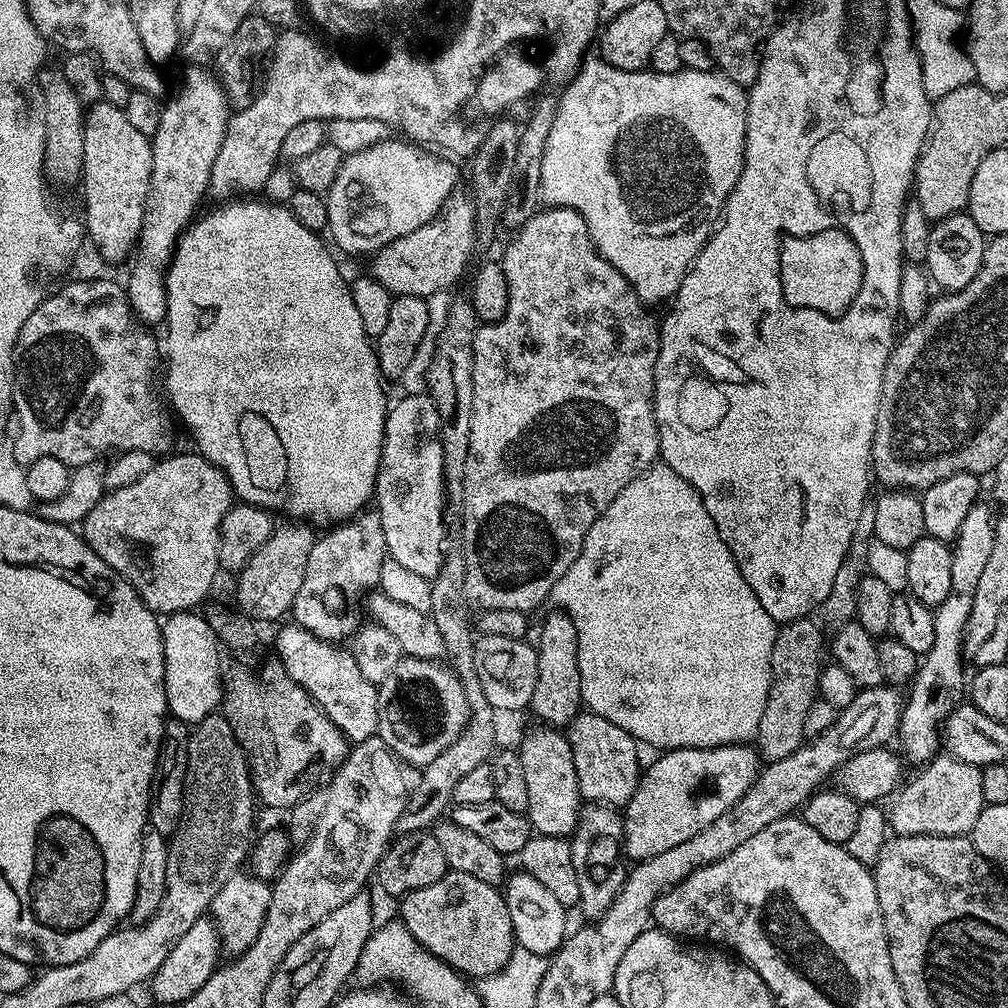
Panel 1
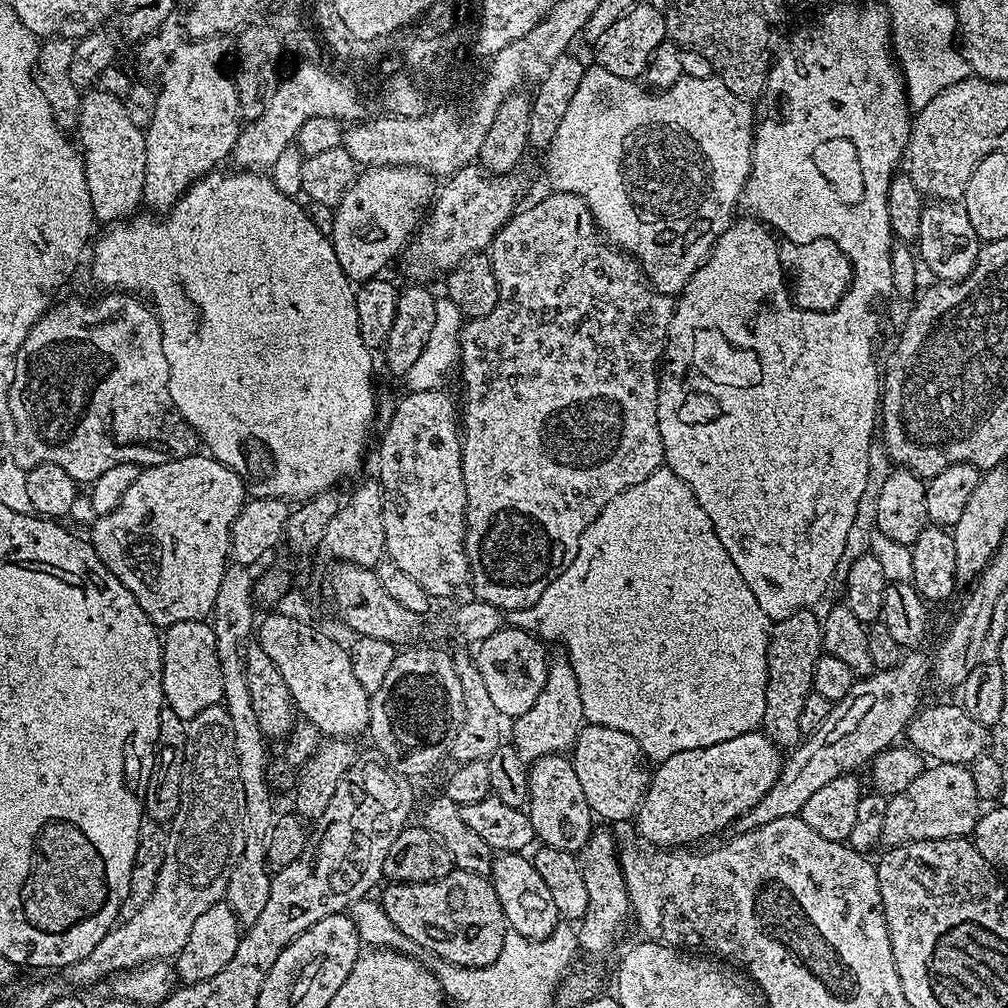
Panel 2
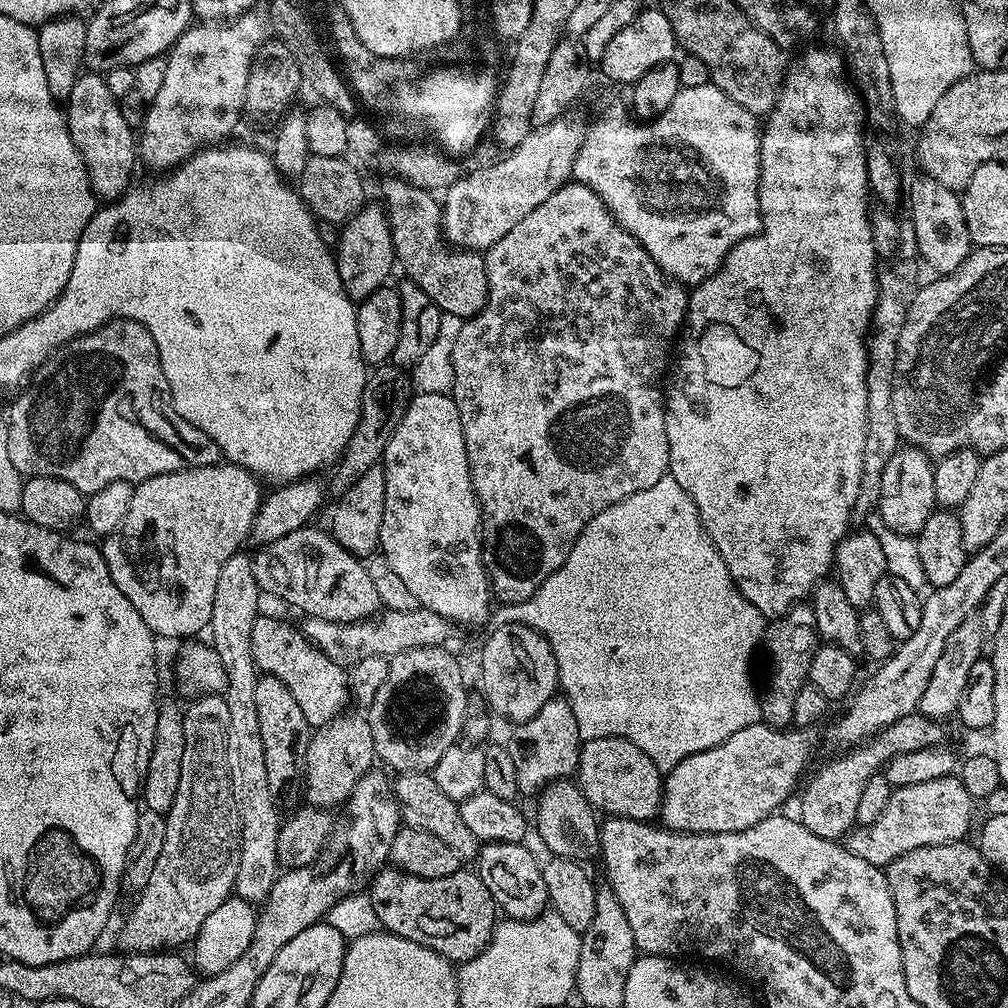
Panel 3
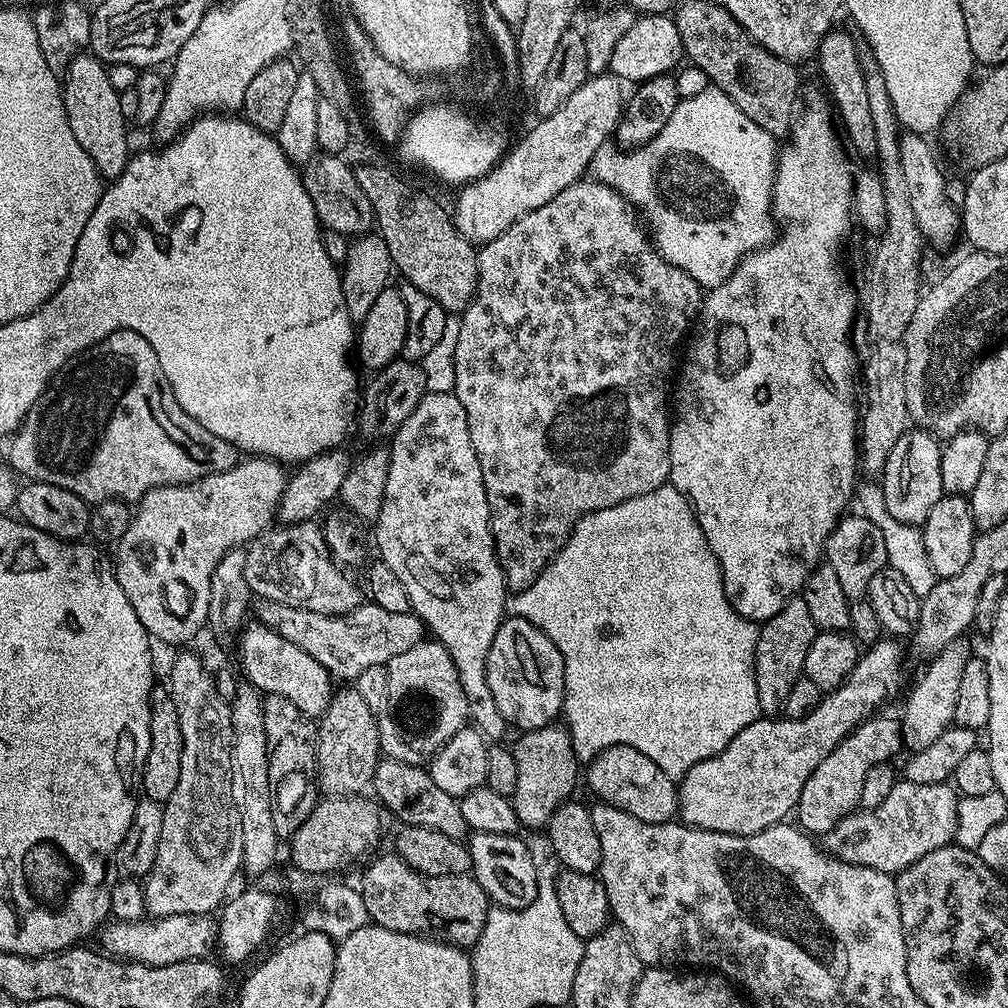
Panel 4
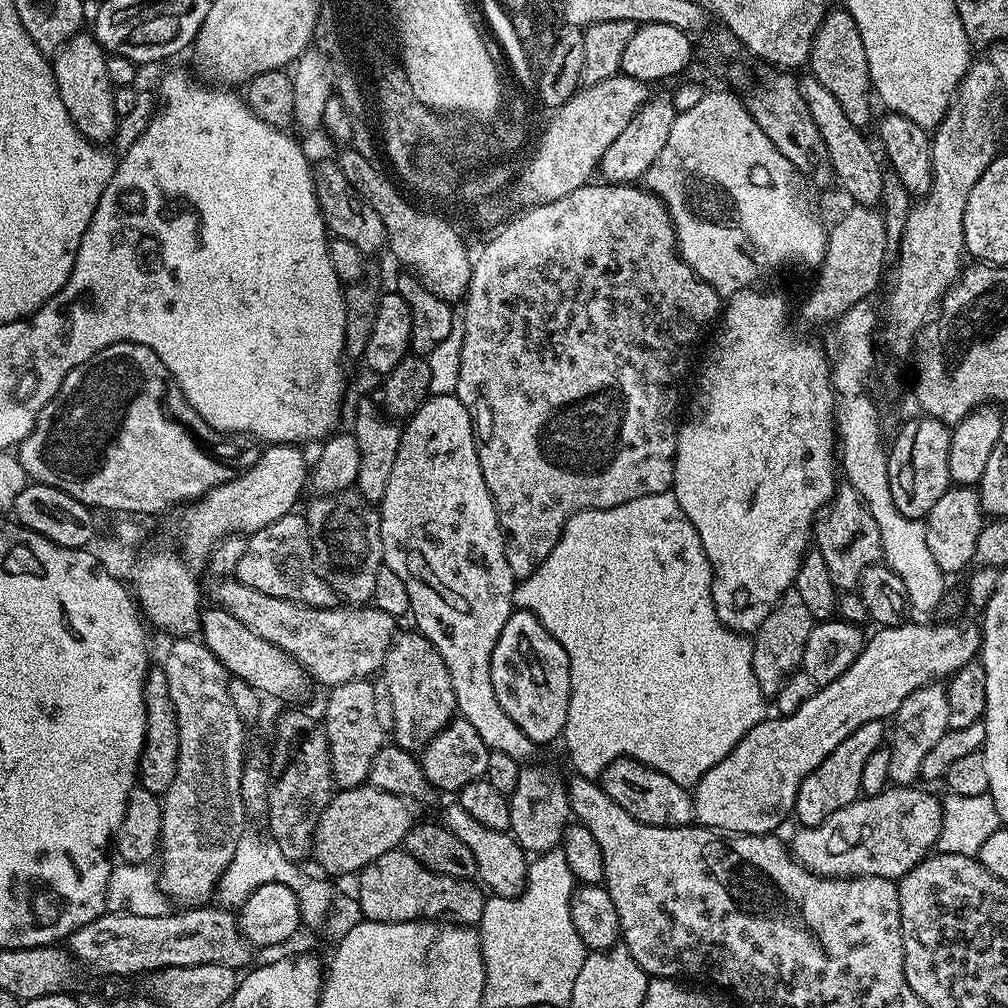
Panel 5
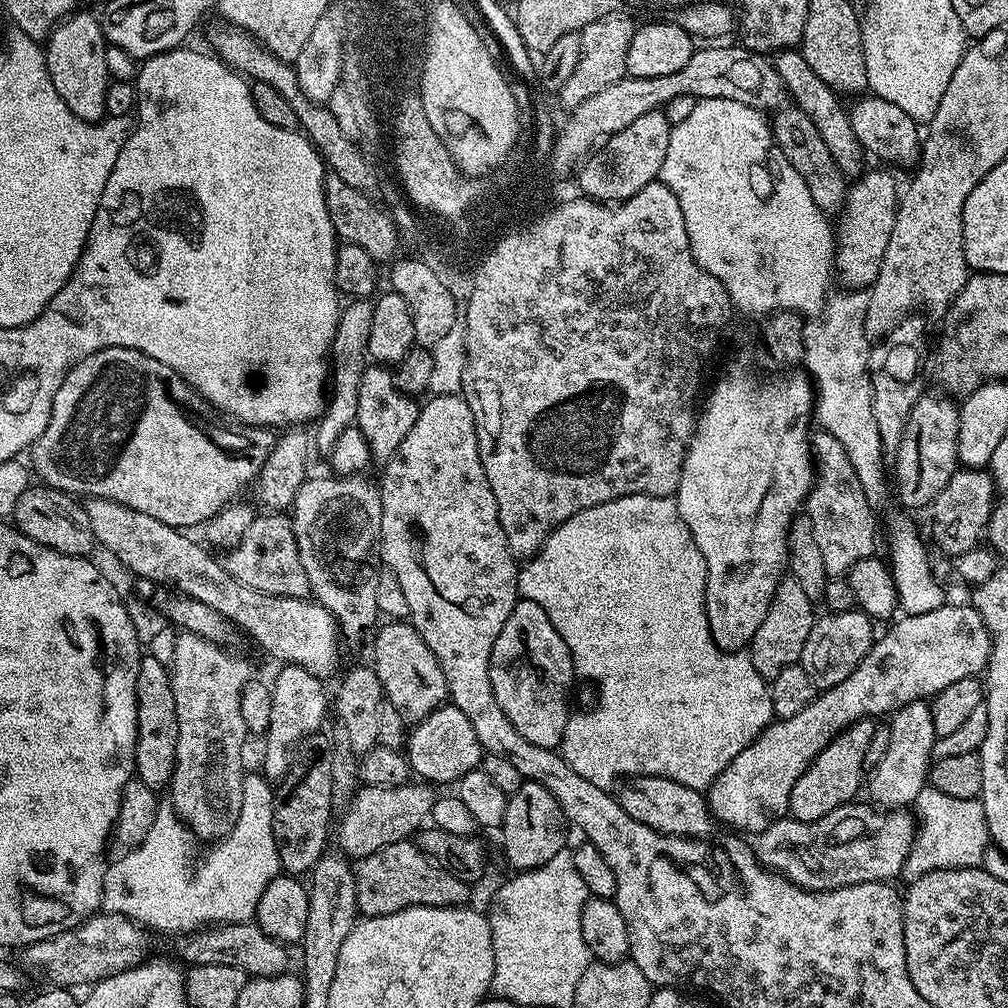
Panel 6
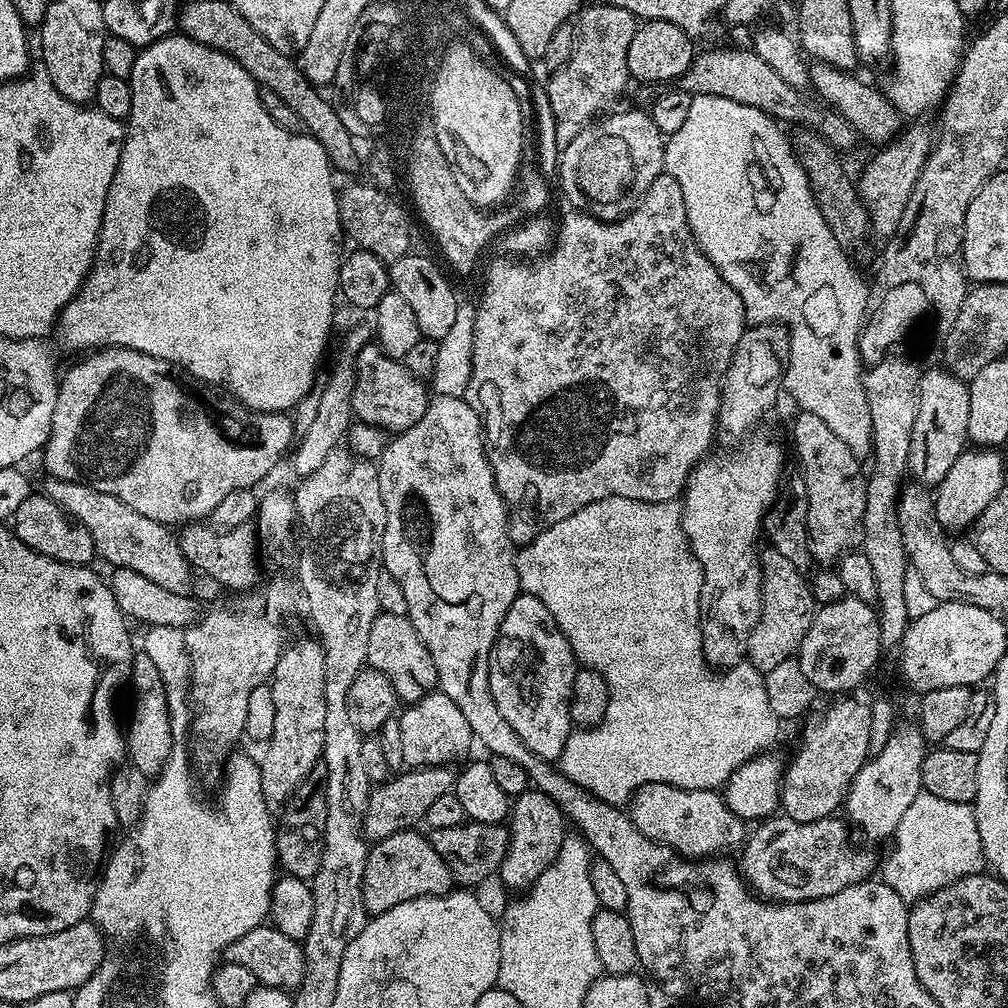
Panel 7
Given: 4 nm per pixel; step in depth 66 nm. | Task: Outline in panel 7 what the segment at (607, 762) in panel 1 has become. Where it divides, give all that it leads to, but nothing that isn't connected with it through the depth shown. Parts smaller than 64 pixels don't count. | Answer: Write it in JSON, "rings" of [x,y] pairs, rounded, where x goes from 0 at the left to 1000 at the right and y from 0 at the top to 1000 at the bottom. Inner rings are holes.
{"rings":[[[642,778],[630,786],[621,805],[627,811],[629,819],[633,819],[641,831],[665,839],[680,851],[706,851],[721,846],[718,845],[721,841],[733,842],[740,833],[739,814],[734,813],[728,804],[724,804],[717,789],[710,784],[681,784],[664,778]]]}

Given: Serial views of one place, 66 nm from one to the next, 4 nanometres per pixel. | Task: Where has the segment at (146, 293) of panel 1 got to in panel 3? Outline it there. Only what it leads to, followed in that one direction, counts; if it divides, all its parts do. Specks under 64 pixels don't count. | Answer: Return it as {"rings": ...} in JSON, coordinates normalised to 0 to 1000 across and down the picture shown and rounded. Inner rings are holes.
{"rings":[[[257,11],[241,12],[239,16],[235,16],[232,20],[225,22],[194,22],[186,28],[183,33],[176,38],[171,47],[165,53],[165,77],[161,81],[161,85],[157,88],[157,93],[153,93],[151,99],[146,100],[145,110],[143,112],[143,125],[137,131],[137,155],[147,167],[152,167],[155,173],[166,173],[178,163],[184,163],[189,155],[193,155],[200,147],[217,144],[219,141],[225,140],[226,135],[238,123],[238,115],[243,114],[242,98],[244,97],[244,77],[248,75],[248,65],[254,61],[254,53],[257,52],[259,44],[267,39],[266,24],[257,16]]]}

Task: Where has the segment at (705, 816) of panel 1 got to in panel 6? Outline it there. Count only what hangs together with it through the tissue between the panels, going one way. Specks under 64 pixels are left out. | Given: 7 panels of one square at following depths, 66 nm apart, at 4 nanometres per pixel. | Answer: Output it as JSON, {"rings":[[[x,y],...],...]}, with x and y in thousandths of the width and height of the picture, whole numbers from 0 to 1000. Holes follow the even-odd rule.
{"rings":[[[938,597],[931,605],[923,605],[919,609],[894,610],[885,621],[886,623],[874,635],[872,632],[866,638],[859,653],[851,657],[843,673],[831,677],[831,681],[816,684],[810,693],[804,696],[804,700],[788,708],[788,712],[767,713],[761,722],[754,725],[752,732],[744,736],[744,740],[740,740],[740,744],[736,744],[736,748],[732,748],[732,752],[728,752],[728,756],[724,756],[720,764],[716,764],[716,768],[712,768],[712,772],[708,772],[708,776],[700,784],[700,793],[703,806],[713,816],[715,813],[716,816],[726,820],[723,822],[733,823],[735,826],[758,825],[769,813],[779,813],[783,809],[782,801],[784,800],[784,788],[788,784],[788,776],[792,776],[792,772],[804,760],[804,756],[808,756],[810,749],[831,727],[851,714],[877,709],[880,711],[890,706],[895,700],[905,698],[908,694],[920,695],[922,692],[927,692],[945,677],[968,671],[979,664],[980,651],[984,647],[984,631],[976,619],[976,614],[963,598]]]}

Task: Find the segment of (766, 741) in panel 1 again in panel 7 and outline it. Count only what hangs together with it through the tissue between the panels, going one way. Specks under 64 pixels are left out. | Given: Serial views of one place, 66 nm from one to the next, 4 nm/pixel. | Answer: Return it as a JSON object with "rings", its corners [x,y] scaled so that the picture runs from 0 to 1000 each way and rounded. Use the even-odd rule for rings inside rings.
{"rings":[[[762,546],[757,549],[756,563],[756,605],[742,634],[740,655],[759,668],[768,665],[768,661],[773,661],[775,657],[787,654],[793,648],[796,633],[800,633],[800,625],[804,625],[804,617],[812,600],[806,592],[799,568],[790,563],[784,554],[776,554],[776,550]]]}

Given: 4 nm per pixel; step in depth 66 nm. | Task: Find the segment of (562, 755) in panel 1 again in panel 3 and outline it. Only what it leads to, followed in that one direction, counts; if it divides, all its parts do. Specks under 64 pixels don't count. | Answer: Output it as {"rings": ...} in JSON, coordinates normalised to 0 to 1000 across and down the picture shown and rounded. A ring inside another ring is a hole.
{"rings":[[[563,772],[552,774],[535,787],[533,794],[536,795],[532,798],[530,825],[536,828],[537,835],[545,841],[548,849],[557,849],[572,855],[583,855],[586,849],[596,848],[595,823],[597,817],[593,813],[591,803],[581,792],[574,777]]]}

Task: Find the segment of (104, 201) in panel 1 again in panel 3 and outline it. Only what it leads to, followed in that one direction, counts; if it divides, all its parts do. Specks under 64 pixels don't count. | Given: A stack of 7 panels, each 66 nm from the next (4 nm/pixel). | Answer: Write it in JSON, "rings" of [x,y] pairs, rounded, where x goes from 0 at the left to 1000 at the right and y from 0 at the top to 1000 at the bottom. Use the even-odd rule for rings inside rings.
{"rings":[[[87,69],[75,76],[73,89],[69,89],[65,100],[65,118],[71,139],[79,150],[83,164],[87,166],[87,176],[91,182],[92,190],[96,195],[107,200],[118,198],[132,182],[131,170],[134,169],[135,163],[137,167],[137,135],[127,124],[125,117],[121,117],[119,100],[113,97],[113,93],[109,93],[109,85],[105,85],[102,74]]]}

